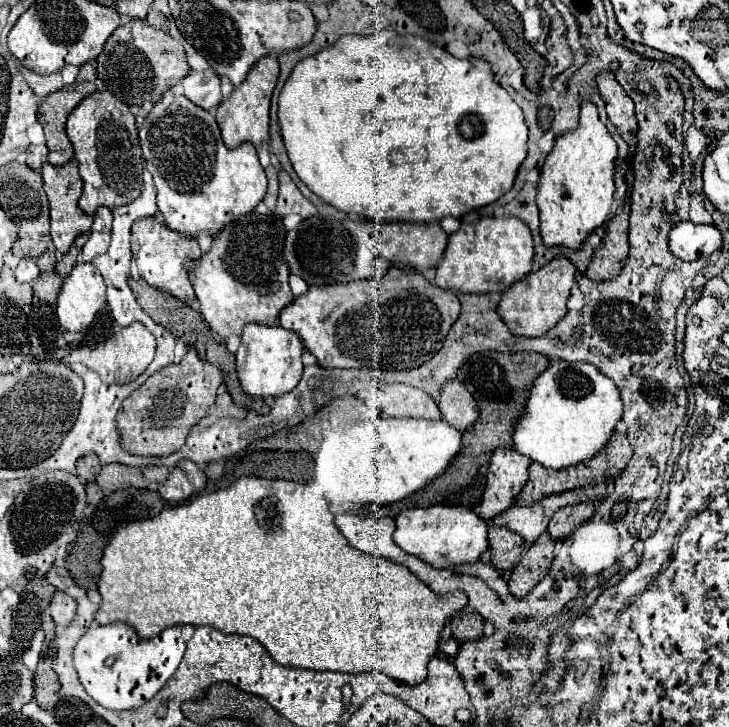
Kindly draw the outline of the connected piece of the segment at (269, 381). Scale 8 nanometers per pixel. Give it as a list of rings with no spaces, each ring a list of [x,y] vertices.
[[[248,323],[240,335],[240,347],[236,351],[236,371],[242,389],[256,397],[276,397],[292,391],[302,377],[302,341],[298,335],[284,327],[270,327]]]

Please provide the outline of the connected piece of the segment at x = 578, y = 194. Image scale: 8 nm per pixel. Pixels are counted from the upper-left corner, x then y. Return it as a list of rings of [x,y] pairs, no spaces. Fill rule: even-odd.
[[[582,101],[578,127],[566,135],[558,135],[540,169],[536,203],[540,209],[540,233],[544,245],[566,245],[578,249],[596,227],[606,223],[614,197],[614,159],[616,141],[598,119],[596,105]]]

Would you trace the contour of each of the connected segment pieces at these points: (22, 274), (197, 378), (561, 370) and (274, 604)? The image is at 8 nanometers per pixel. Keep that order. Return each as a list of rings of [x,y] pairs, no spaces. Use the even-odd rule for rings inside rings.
[[[30,257],[20,259],[20,263],[18,263],[18,267],[16,267],[16,279],[18,279],[20,283],[30,283],[30,281],[34,281],[38,275],[40,275],[40,269],[38,269],[38,265],[36,265],[34,259],[30,259]]]
[[[190,345],[180,363],[170,363],[156,371],[142,387],[138,387],[120,407],[116,421],[122,445],[136,455],[170,455],[178,451],[192,425],[196,425],[216,399],[222,383],[222,371],[206,363]]]
[[[552,361],[528,391],[524,413],[514,425],[514,449],[548,469],[566,469],[602,451],[620,417],[622,401],[614,381],[586,361]]]
[[[240,477],[226,489],[218,489],[206,495],[198,495],[186,503],[164,509],[160,515],[140,521],[130,521],[120,525],[110,543],[104,549],[100,559],[102,573],[98,577],[98,591],[102,595],[102,605],[96,611],[96,621],[100,625],[108,625],[114,621],[124,621],[136,629],[140,637],[156,637],[162,629],[170,625],[210,625],[224,633],[250,635],[258,639],[270,657],[288,667],[304,667],[314,671],[340,671],[340,673],[384,673],[396,681],[416,685],[426,679],[426,663],[436,653],[436,643],[440,637],[440,629],[444,627],[446,617],[454,615],[462,607],[466,607],[468,599],[464,591],[454,591],[450,595],[434,595],[426,583],[422,583],[410,569],[390,563],[388,559],[374,555],[350,555],[350,545],[346,537],[334,525],[334,515],[328,509],[322,491],[314,481],[310,483],[294,483],[286,479],[262,479],[262,477]]]

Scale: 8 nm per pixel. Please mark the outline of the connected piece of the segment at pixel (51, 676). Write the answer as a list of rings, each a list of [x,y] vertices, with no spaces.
[[[46,657],[46,659],[40,659],[38,661],[38,669],[36,669],[36,677],[34,677],[34,689],[36,689],[36,693],[34,693],[34,699],[36,697],[42,697],[42,703],[40,703],[40,707],[44,709],[44,711],[50,711],[50,709],[54,709],[54,703],[56,703],[56,697],[60,697],[58,695],[58,691],[60,691],[60,683],[58,683],[58,677],[56,677],[56,673],[54,673],[54,669],[52,669],[52,665],[50,665],[52,661]]]

